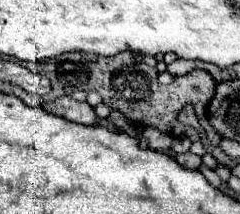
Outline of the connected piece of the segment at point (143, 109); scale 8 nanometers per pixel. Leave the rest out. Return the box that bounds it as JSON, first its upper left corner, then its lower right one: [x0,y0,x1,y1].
[82,52,222,146]

